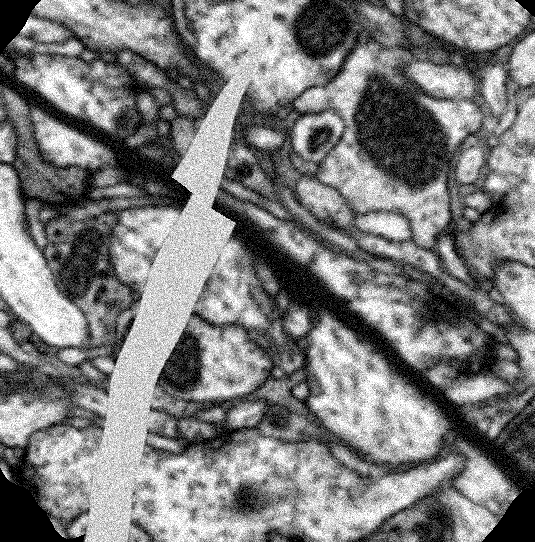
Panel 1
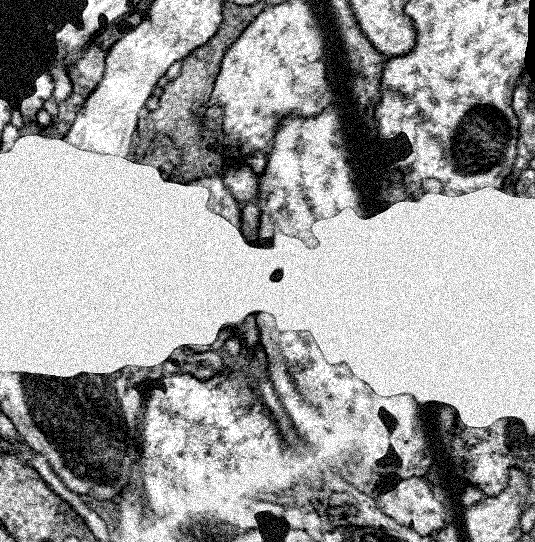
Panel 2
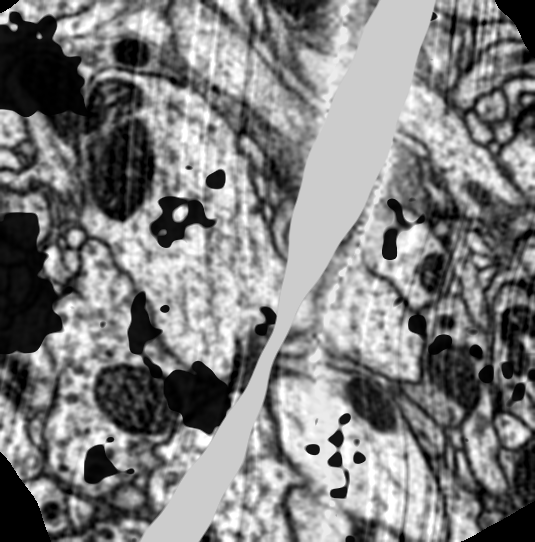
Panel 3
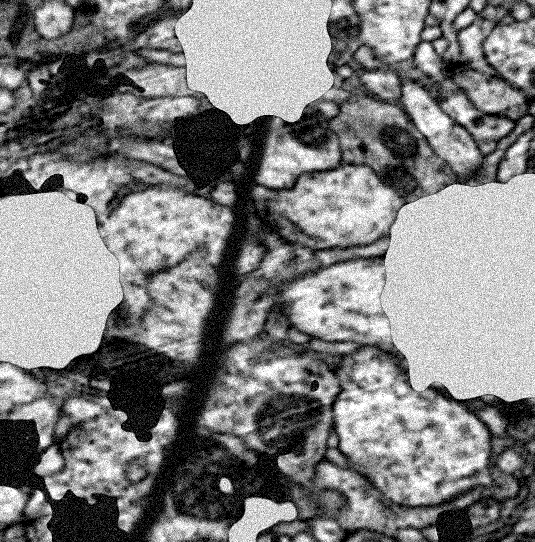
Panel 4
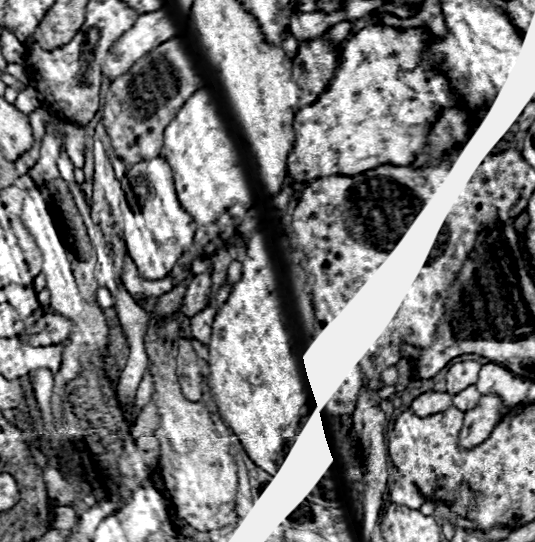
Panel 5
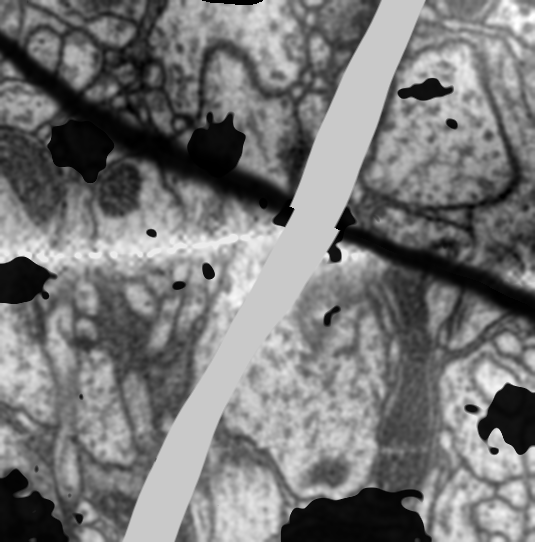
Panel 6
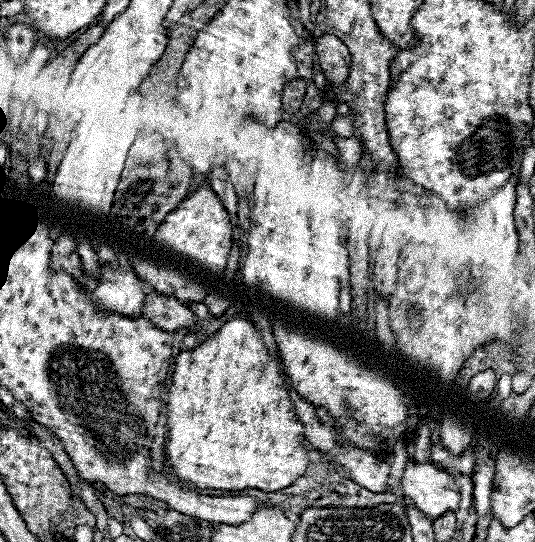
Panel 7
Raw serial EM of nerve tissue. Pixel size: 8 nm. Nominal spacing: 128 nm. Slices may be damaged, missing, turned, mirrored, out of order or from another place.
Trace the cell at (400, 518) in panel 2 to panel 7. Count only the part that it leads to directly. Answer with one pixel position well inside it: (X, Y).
(433, 491)

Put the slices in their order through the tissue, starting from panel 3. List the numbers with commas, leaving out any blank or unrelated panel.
3, 5, 4, 6, 1, 7, 2

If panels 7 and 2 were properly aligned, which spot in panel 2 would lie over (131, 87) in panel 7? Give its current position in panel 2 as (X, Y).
(169, 71)

